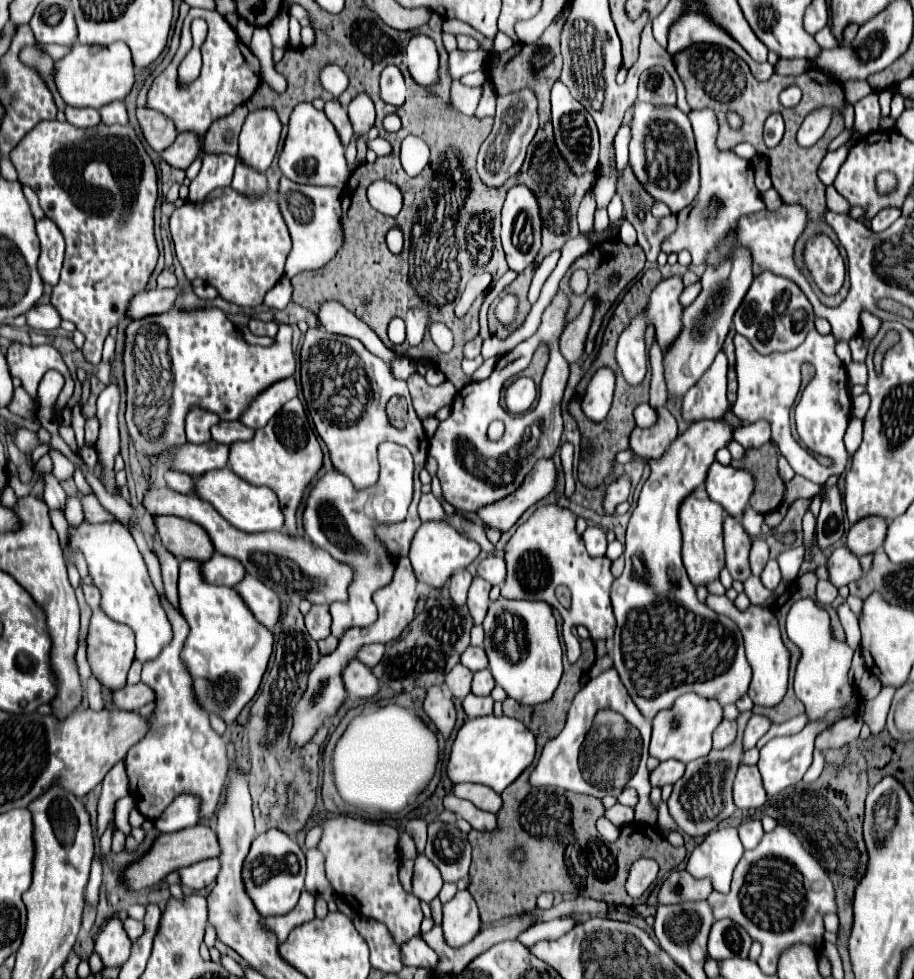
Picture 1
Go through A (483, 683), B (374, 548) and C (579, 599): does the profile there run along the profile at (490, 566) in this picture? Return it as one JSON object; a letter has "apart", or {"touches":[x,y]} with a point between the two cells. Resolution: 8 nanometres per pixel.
{"A":"apart","B":"apart","C":{"touches":[505,568]}}

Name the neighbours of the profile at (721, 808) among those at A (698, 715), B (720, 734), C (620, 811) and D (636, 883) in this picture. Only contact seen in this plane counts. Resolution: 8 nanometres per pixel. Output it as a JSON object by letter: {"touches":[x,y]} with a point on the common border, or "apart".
{"A":{"touches":[699,757]},"B":{"touches":[732,742]},"C":"apart","D":"apart"}

